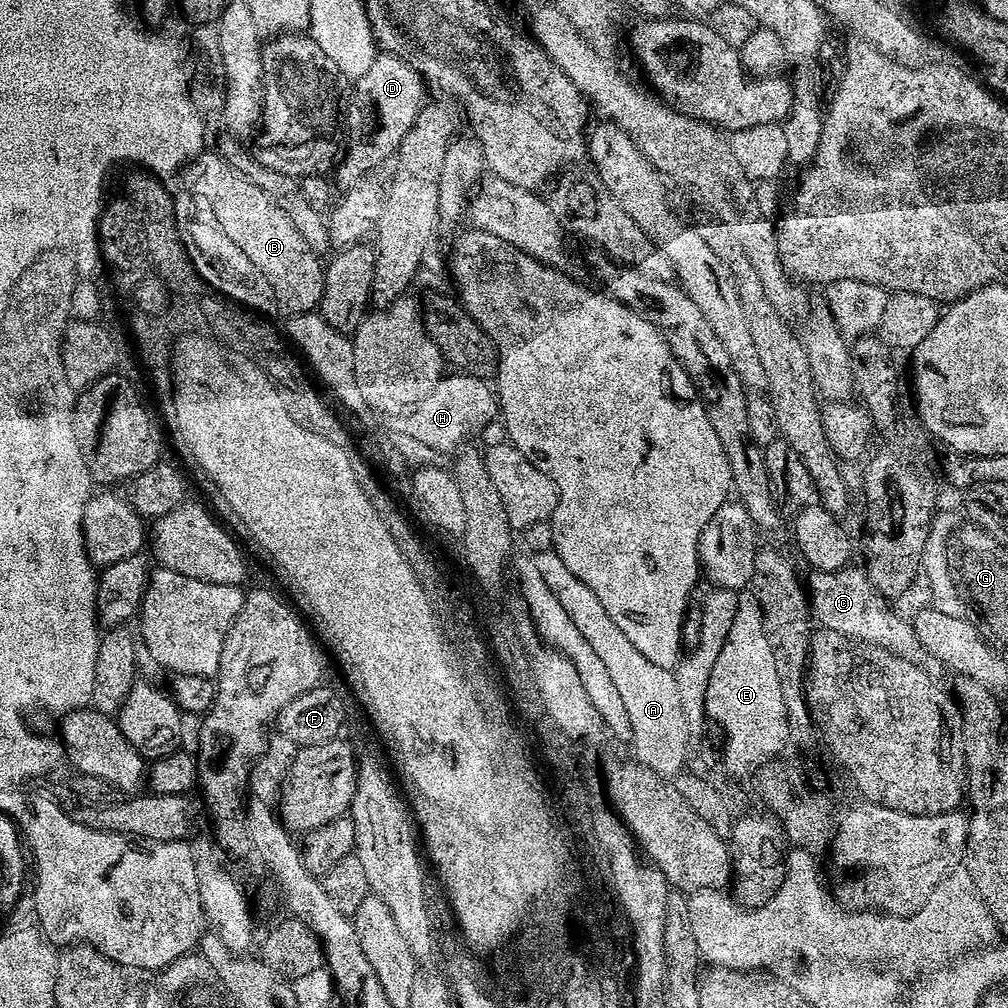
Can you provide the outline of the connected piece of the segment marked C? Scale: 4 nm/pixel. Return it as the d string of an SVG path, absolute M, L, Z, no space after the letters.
M867 571L852 572L812 572L810 584L811 615L823 631L842 634L861 644L872 644L875 648L885 648L903 660L912 660L921 655L918 634L911 623L908 624L895 612L893 605L880 595L872 584Z

